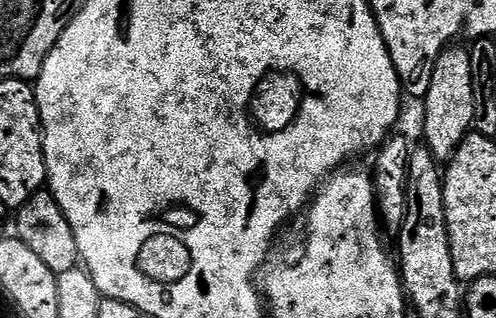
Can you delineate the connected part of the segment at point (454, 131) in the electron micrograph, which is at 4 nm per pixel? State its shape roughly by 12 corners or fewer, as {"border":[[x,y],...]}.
{"border":[[448,47],[422,100],[423,146],[447,161],[472,131],[472,56]]}

